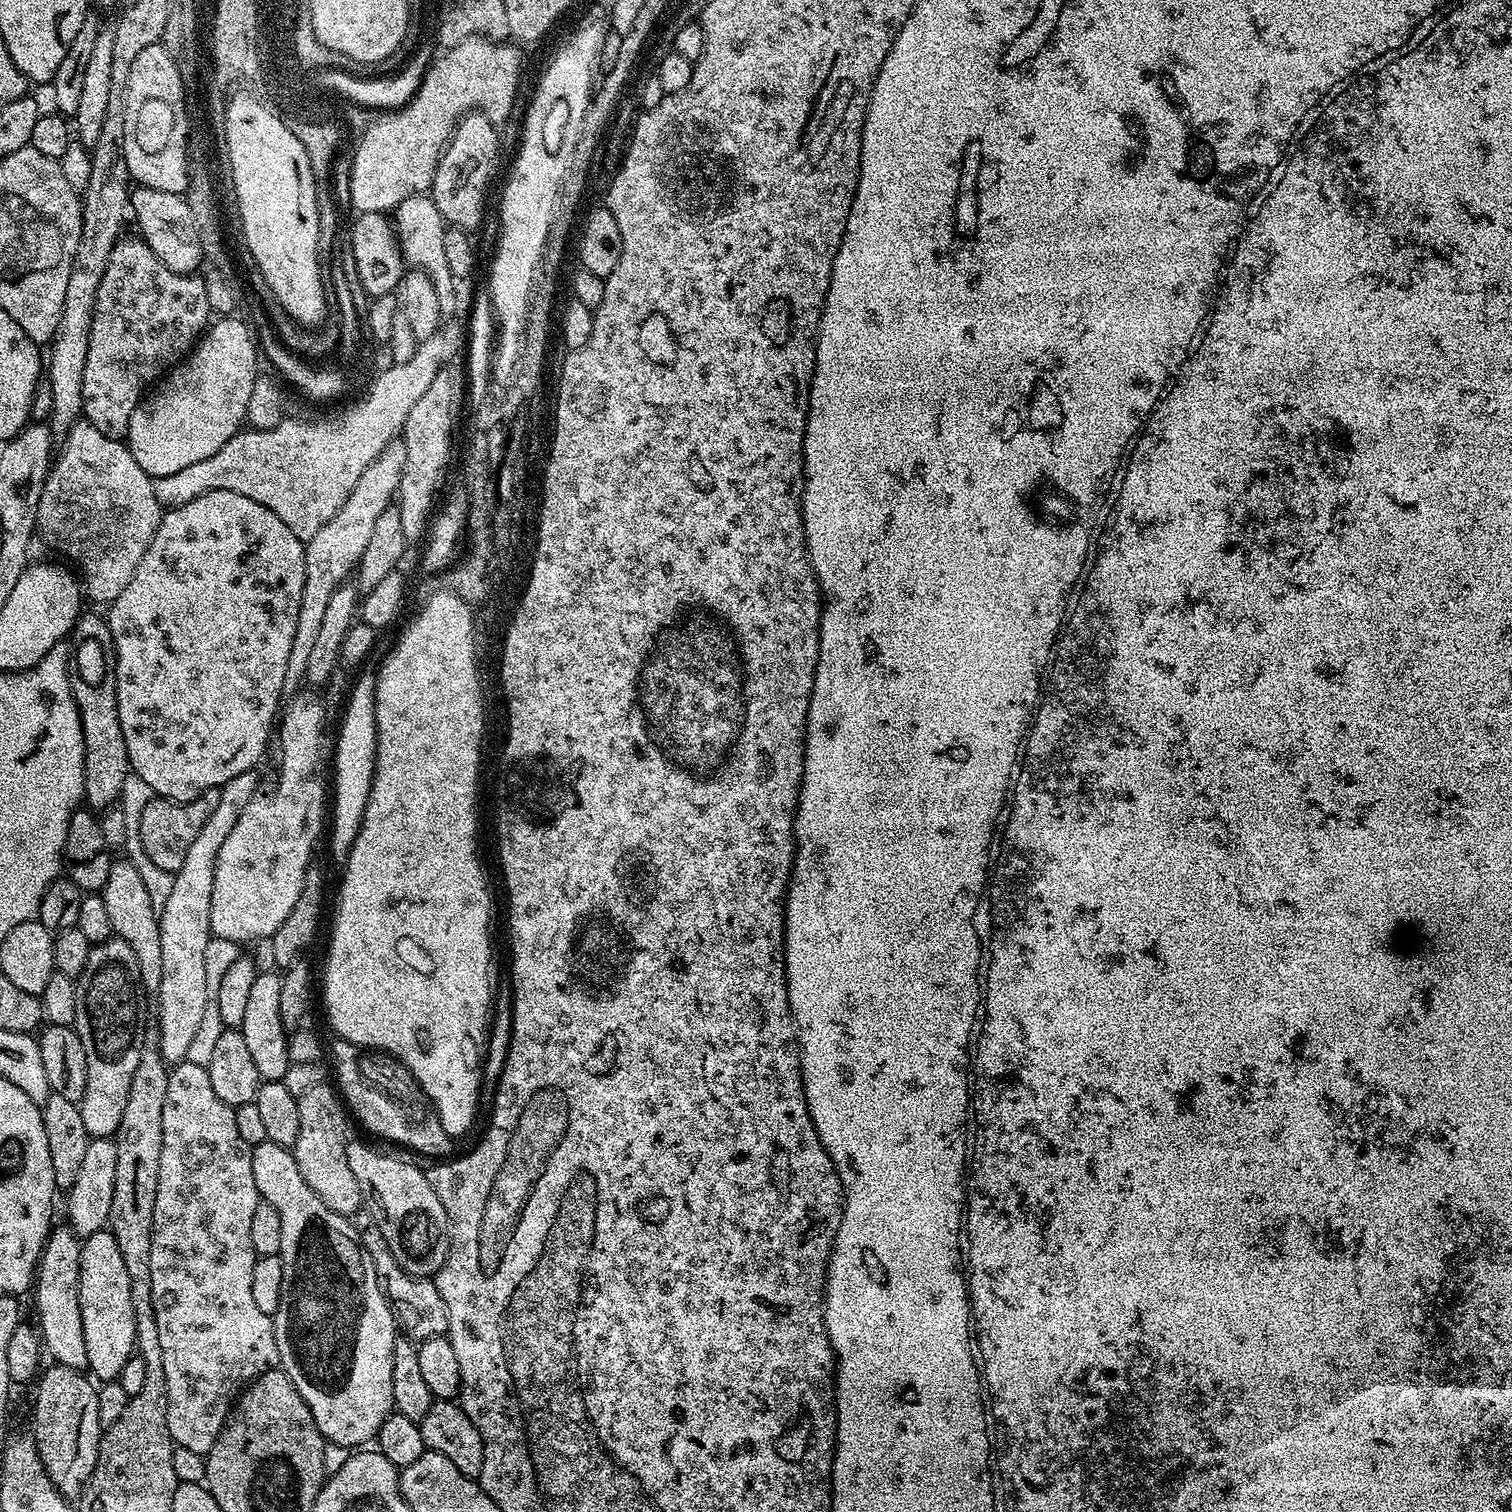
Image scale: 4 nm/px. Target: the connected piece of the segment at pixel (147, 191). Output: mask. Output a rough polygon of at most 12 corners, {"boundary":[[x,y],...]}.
{"boundary":[[136,186],[139,235],[163,264],[192,274],[202,230],[181,193]]}

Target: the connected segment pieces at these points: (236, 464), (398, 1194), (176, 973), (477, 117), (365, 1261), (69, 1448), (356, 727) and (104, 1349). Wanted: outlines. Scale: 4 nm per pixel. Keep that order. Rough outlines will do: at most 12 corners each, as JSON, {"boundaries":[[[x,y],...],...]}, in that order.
{"boundaries":[[[445,323],[333,416],[241,430],[153,479],[230,490],[312,540],[462,348]],[[349,1139],[363,1207],[394,1262],[435,1277],[448,1215],[427,1171]],[[255,769],[173,875],[159,914],[154,1024],[166,1062],[187,1057],[206,1014],[206,950],[222,842],[259,791]],[[457,123],[432,176],[445,225],[473,230],[496,168],[497,125]],[[253,1147],[279,1367],[327,1443],[392,1415],[396,1317],[351,1219]],[[58,1363],[34,1384],[30,1432],[76,1498],[100,1449],[98,1388]],[[376,678],[342,708],[330,850],[347,861],[376,769]],[[107,1231],[83,1237],[87,1371],[115,1381],[133,1355],[130,1278]]]}

